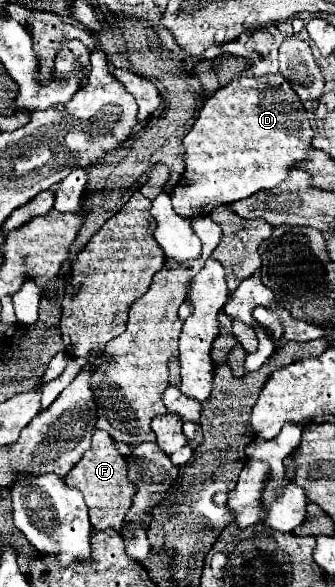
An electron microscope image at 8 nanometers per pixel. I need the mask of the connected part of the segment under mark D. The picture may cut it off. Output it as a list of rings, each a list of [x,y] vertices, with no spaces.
[[[281,73],[231,81],[205,101],[191,131],[183,139],[185,173],[169,193],[173,211],[181,217],[193,219],[209,215],[215,207],[245,199],[261,189],[273,189],[287,177],[287,171],[295,161],[305,159],[305,151],[311,147],[311,137],[313,129],[307,111]]]

